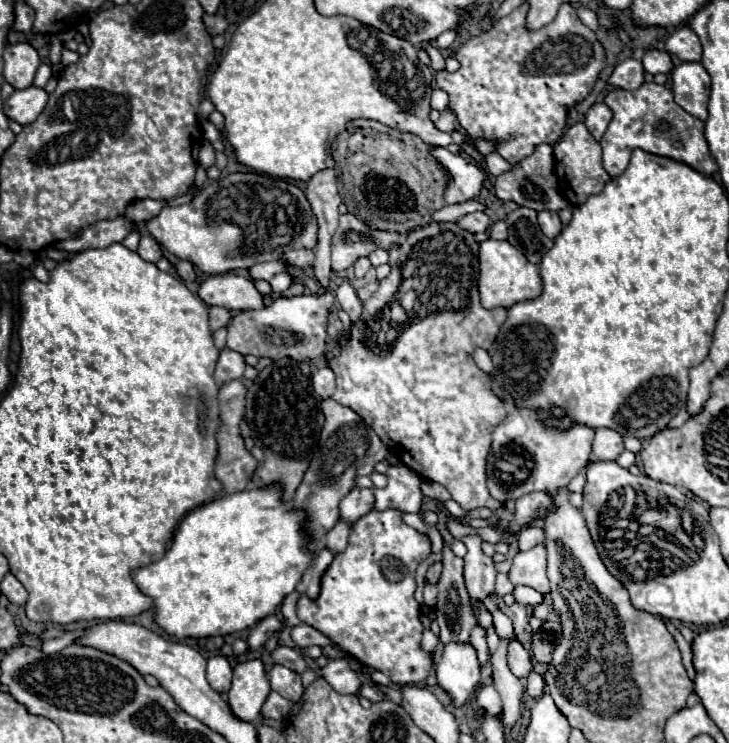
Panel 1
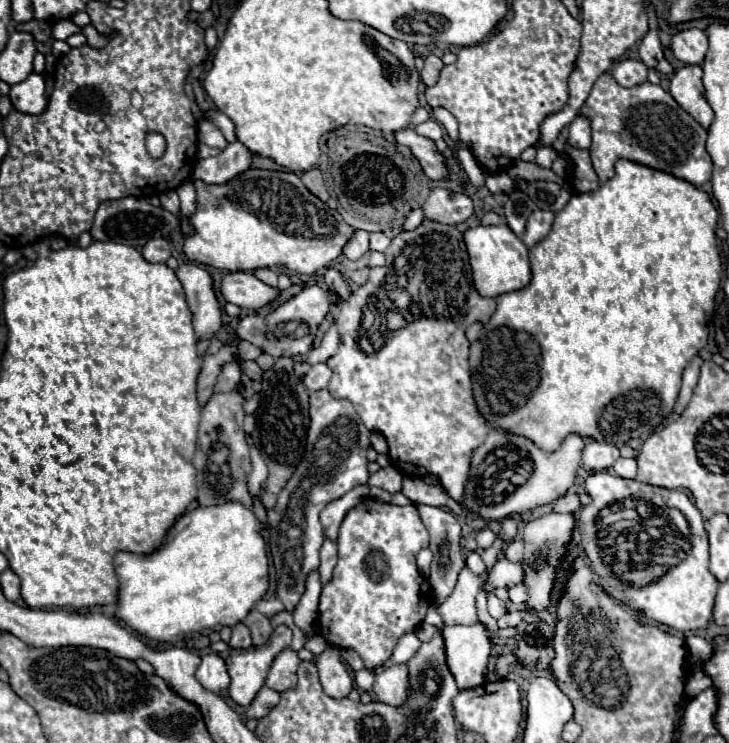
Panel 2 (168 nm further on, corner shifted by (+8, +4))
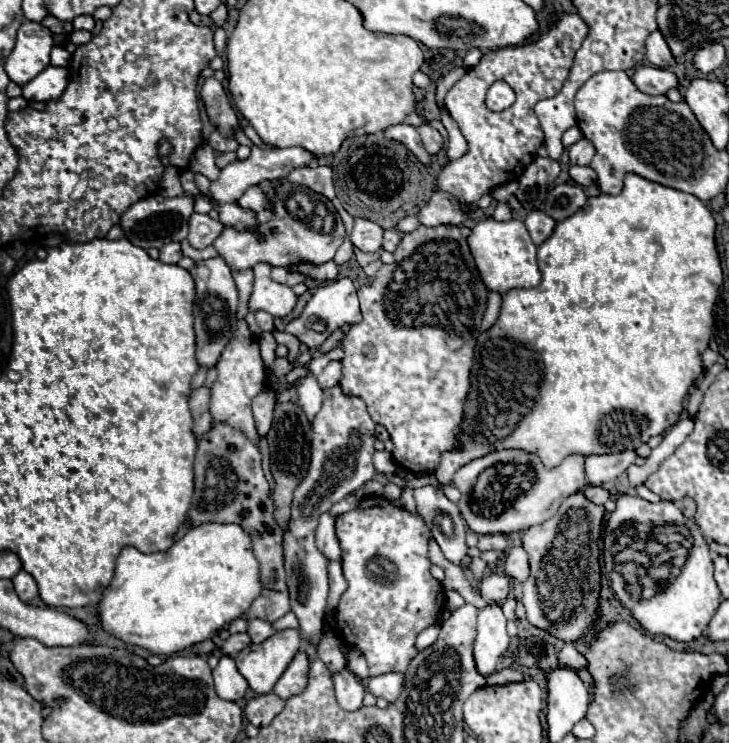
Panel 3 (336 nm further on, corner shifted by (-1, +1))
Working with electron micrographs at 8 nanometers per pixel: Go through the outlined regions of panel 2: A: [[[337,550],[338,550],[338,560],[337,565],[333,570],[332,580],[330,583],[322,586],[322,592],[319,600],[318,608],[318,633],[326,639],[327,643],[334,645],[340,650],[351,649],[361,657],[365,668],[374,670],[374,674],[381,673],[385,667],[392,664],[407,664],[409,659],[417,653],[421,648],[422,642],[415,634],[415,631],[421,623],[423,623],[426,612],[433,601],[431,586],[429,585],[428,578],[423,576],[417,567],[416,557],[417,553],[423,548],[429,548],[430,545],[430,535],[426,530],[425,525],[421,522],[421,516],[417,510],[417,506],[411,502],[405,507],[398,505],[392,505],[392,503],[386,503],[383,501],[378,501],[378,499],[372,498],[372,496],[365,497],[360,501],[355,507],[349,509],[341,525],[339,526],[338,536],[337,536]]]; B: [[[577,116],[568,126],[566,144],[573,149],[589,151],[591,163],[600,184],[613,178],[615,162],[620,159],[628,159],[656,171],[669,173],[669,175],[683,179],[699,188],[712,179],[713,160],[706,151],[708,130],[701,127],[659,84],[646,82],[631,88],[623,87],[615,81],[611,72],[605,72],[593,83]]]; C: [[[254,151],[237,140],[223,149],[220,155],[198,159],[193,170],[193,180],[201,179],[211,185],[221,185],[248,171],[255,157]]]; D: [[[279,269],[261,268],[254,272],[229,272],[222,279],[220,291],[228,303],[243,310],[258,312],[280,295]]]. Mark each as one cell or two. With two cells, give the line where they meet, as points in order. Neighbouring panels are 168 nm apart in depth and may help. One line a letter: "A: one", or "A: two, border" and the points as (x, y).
A: two, border (414, 632), (410, 631), (403, 634), (395, 643), (391, 655), (374, 670)
B: two, border (578, 116), (584, 116), (590, 124), (591, 142), (588, 150)
C: one
D: two, border (253, 273), (267, 284), (277, 287)

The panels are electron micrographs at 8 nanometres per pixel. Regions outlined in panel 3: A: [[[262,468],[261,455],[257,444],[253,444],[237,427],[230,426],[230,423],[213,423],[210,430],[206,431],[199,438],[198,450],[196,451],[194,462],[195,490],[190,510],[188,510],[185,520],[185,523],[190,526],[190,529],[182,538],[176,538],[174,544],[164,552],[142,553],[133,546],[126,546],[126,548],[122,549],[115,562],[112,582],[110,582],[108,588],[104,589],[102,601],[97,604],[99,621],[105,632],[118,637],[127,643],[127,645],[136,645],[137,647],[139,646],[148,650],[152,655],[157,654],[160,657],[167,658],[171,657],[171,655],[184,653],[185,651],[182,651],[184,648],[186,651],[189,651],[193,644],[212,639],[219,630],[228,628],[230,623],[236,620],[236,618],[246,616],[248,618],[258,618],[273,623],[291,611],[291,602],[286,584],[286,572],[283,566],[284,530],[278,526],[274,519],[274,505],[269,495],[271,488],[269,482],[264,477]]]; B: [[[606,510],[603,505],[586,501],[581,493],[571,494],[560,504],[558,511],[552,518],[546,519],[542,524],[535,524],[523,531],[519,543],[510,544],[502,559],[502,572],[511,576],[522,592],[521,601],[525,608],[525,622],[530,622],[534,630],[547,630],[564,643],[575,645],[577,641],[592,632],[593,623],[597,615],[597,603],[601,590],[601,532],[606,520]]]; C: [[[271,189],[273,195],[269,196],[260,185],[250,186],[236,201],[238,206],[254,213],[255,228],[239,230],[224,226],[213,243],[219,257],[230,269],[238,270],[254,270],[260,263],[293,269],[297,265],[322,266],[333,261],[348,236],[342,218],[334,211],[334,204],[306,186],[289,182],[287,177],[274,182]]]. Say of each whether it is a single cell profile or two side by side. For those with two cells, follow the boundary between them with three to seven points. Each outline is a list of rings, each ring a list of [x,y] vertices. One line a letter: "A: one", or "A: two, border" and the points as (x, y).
A: two, border (190, 526), (211, 520), (236, 522), (248, 532), (263, 587), (249, 605), (246, 615)
B: two, border (518, 543), (525, 550), (528, 557), (527, 577), (518, 584)
C: one

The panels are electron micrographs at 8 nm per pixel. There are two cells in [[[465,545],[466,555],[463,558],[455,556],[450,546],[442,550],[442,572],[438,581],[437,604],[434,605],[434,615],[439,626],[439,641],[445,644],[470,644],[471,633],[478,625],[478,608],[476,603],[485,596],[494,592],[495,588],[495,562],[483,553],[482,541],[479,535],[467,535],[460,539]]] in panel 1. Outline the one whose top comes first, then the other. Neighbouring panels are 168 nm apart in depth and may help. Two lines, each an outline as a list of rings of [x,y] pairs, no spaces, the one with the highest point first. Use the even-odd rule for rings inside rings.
[[[467,535],[460,541],[466,548],[466,555],[463,557],[464,582],[465,586],[467,586],[475,616],[478,616],[479,612],[476,603],[494,592],[495,575],[498,572],[495,571],[493,559],[483,553],[482,543],[484,541],[479,535]]]
[[[450,546],[442,550],[442,572],[438,581],[437,604],[434,605],[434,615],[439,626],[439,641],[445,644],[466,643],[470,644],[471,633],[478,625],[478,616],[475,612],[464,582],[463,558],[455,556]]]

